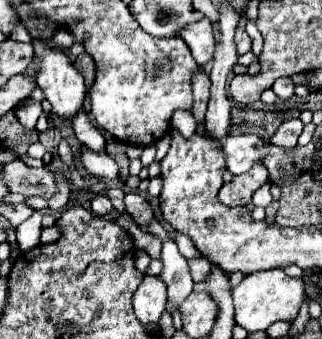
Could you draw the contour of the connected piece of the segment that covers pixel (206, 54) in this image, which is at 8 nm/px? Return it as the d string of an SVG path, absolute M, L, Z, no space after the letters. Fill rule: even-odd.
M202 17L200 21L194 21L190 25L184 25L184 29L178 31L178 35L186 41L186 45L192 51L192 57L198 65L206 65L214 55L214 37L212 37L212 25L210 19Z

